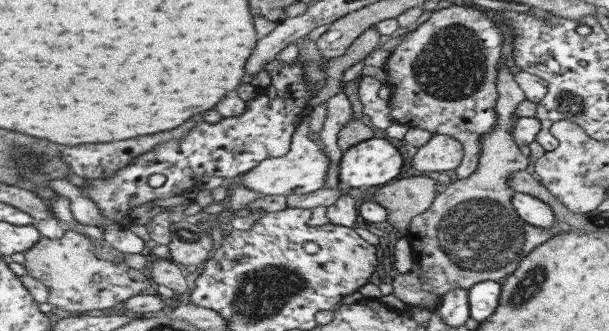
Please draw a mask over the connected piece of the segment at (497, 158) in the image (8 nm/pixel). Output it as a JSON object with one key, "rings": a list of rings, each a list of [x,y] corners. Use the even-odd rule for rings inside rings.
{"rings":[[[508,60],[502,62],[499,76],[495,77],[495,88],[498,90],[498,99],[495,101],[495,113],[498,115],[496,127],[487,135],[484,135],[482,155],[479,157],[479,165],[470,176],[463,180],[457,179],[436,196],[435,203],[425,213],[417,215],[412,221],[411,229],[406,238],[413,247],[414,265],[408,273],[397,274],[393,280],[393,294],[404,304],[420,306],[434,311],[443,301],[443,297],[456,289],[468,290],[482,281],[497,281],[500,278],[511,276],[516,267],[522,263],[524,257],[532,252],[538,245],[552,237],[552,231],[540,231],[526,226],[516,214],[513,202],[514,189],[510,189],[506,181],[512,177],[512,173],[524,170],[530,163],[530,158],[520,153],[518,143],[514,140],[514,125],[518,117],[512,116],[514,108],[525,99],[525,93],[518,82],[514,80],[514,68]]]}

